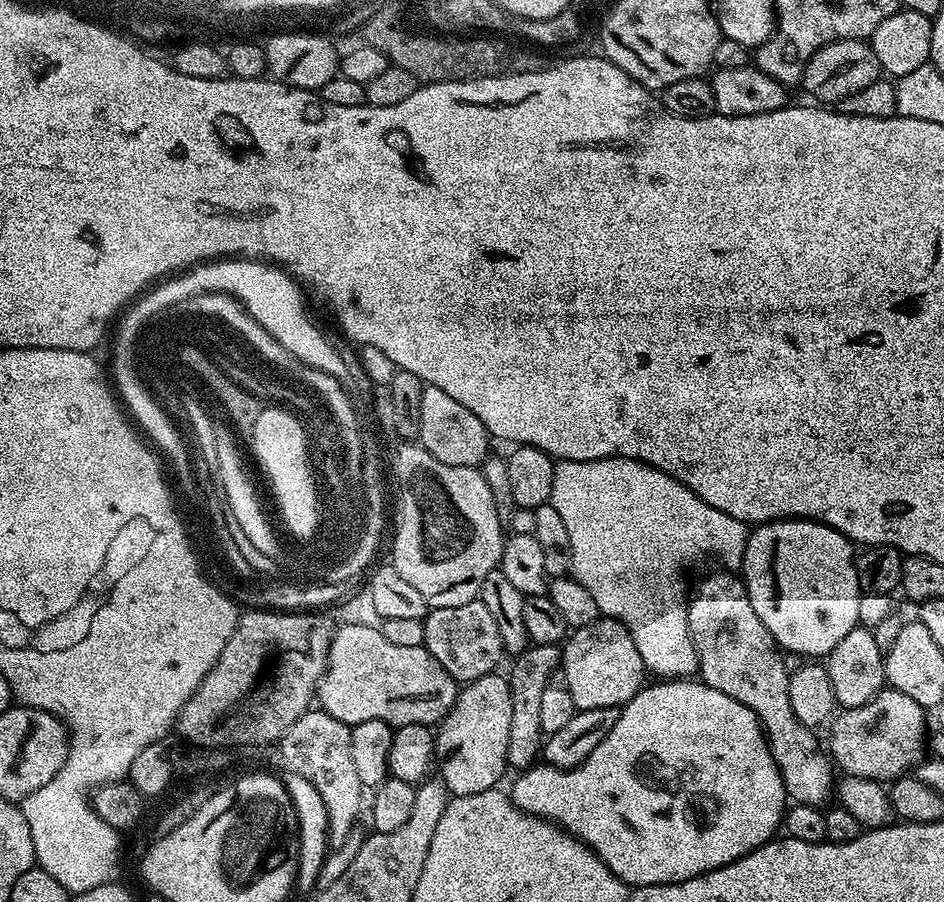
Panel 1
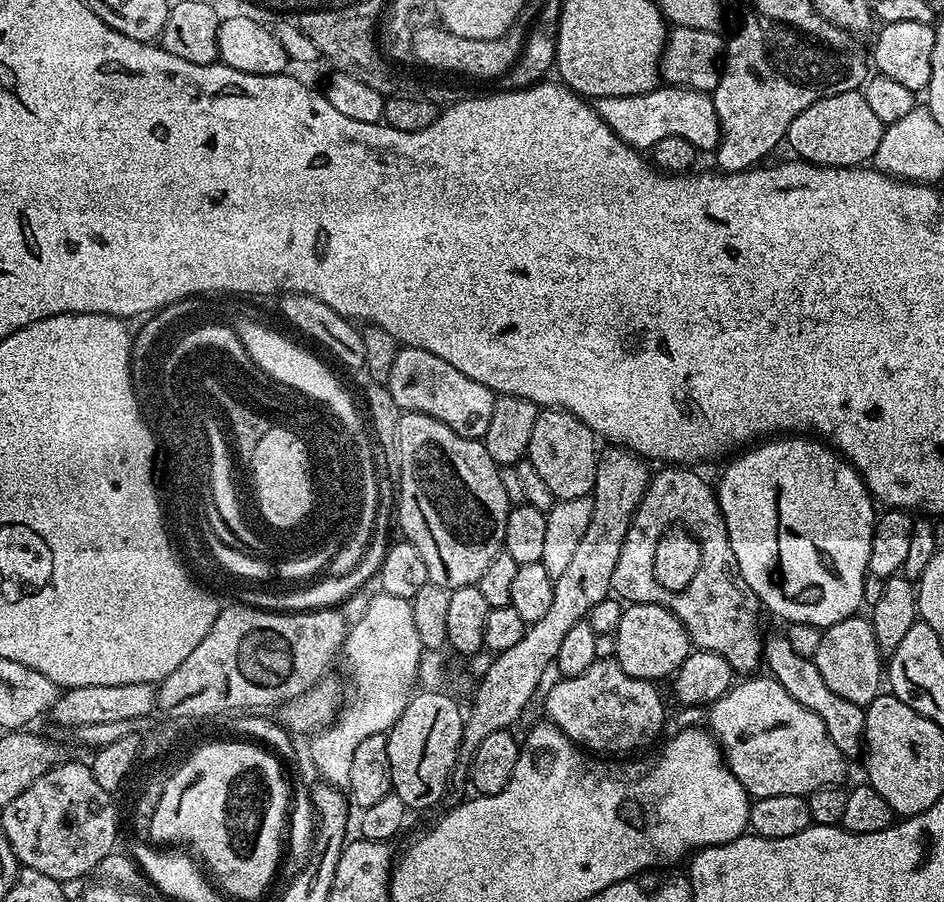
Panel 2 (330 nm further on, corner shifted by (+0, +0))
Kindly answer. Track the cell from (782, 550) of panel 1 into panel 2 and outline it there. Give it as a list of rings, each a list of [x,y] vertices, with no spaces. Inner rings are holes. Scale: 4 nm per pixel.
[[[768,438],[763,442],[756,442],[745,447],[739,454],[733,455],[728,462],[724,473],[720,476],[720,485],[717,483],[714,491],[717,500],[720,501],[720,513],[726,522],[734,558],[738,558],[738,570],[742,574],[742,578],[746,578],[746,586],[750,586],[750,590],[754,590],[754,594],[760,599],[761,605],[767,611],[769,608],[774,615],[781,616],[788,624],[806,622],[818,626],[822,630],[842,622],[842,618],[857,615],[864,604],[862,582],[868,572],[870,538],[874,534],[878,508],[874,503],[873,496],[868,493],[864,479],[856,475],[856,468],[853,464],[848,463],[835,448],[816,438]]]

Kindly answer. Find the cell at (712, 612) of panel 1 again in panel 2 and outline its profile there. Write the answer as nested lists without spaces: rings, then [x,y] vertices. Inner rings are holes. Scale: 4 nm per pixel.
[[[664,466],[660,473],[653,475],[648,482],[648,491],[644,494],[636,508],[636,515],[633,516],[631,524],[628,526],[628,533],[622,542],[622,554],[618,554],[618,562],[614,566],[614,578],[612,579],[612,592],[615,593],[621,601],[628,604],[657,604],[666,610],[674,613],[682,622],[682,626],[688,632],[688,639],[696,648],[702,650],[710,650],[714,654],[722,654],[722,658],[726,658],[726,662],[730,662],[733,673],[736,674],[752,674],[757,671],[756,667],[761,667],[762,657],[764,654],[764,641],[762,639],[762,631],[760,632],[760,612],[762,613],[762,605],[760,599],[754,594],[754,590],[750,590],[750,586],[746,586],[746,578],[742,578],[742,574],[738,570],[738,558],[734,558],[734,550],[730,546],[730,538],[726,530],[726,522],[724,516],[720,513],[720,501],[716,498],[713,485],[707,484],[702,477],[688,466]]]

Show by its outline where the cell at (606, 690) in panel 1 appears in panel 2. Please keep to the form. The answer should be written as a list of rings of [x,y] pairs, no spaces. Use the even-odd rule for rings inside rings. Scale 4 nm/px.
[[[628,604],[614,633],[616,663],[634,678],[653,682],[671,677],[688,657],[690,641],[682,622],[670,610],[657,604]]]

